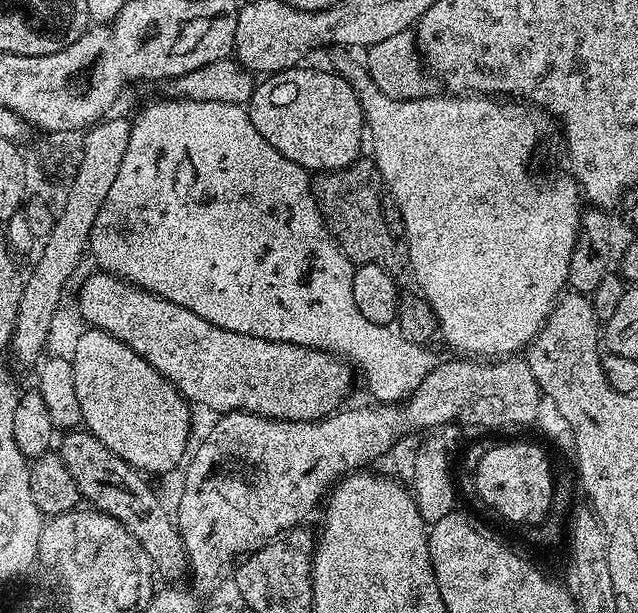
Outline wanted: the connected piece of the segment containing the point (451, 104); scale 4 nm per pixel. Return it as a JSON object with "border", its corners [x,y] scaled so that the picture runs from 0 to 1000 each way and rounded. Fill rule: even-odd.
{"border":[[[528,86],[528,91],[522,96],[519,104],[520,114],[527,121],[538,124],[542,132],[550,139],[550,145],[556,145],[556,152],[563,158],[566,166],[566,176],[572,186],[572,199],[575,202],[575,227],[585,232],[585,248],[582,248],[582,258],[585,268],[591,271],[591,281],[597,285],[597,295],[602,310],[613,323],[614,336],[622,339],[622,346],[629,349],[629,369],[632,372],[632,385],[635,383],[635,396],[641,401],[641,436],[647,440],[647,455],[654,460],[652,473],[658,480],[665,481],[666,489],[676,498],[676,504],[682,511],[685,519],[685,538],[690,551],[697,551],[697,560],[705,566],[705,574],[715,576],[723,582],[752,582],[755,587],[766,589],[774,582],[804,582],[812,576],[821,574],[828,568],[829,561],[834,560],[840,546],[848,540],[848,532],[854,529],[854,520],[861,512],[867,509],[867,498],[879,486],[882,476],[887,473],[892,458],[892,427],[895,426],[895,413],[901,406],[904,398],[904,380],[911,375],[911,346],[914,343],[914,320],[908,310],[908,300],[903,292],[897,289],[887,289],[882,294],[873,297],[842,297],[832,294],[826,282],[826,271],[823,269],[824,259],[829,254],[829,240],[835,240],[837,225],[850,215],[853,207],[853,197],[848,186],[840,186],[835,179],[824,179],[823,175],[804,175],[798,166],[785,158],[768,158],[765,155],[745,155],[740,152],[723,152],[712,158],[708,153],[697,152],[693,162],[690,158],[677,158],[654,163],[614,163],[613,158],[602,157],[600,152],[588,139],[588,132],[578,124],[574,104],[563,95],[552,96],[552,88],[547,86]]]}

